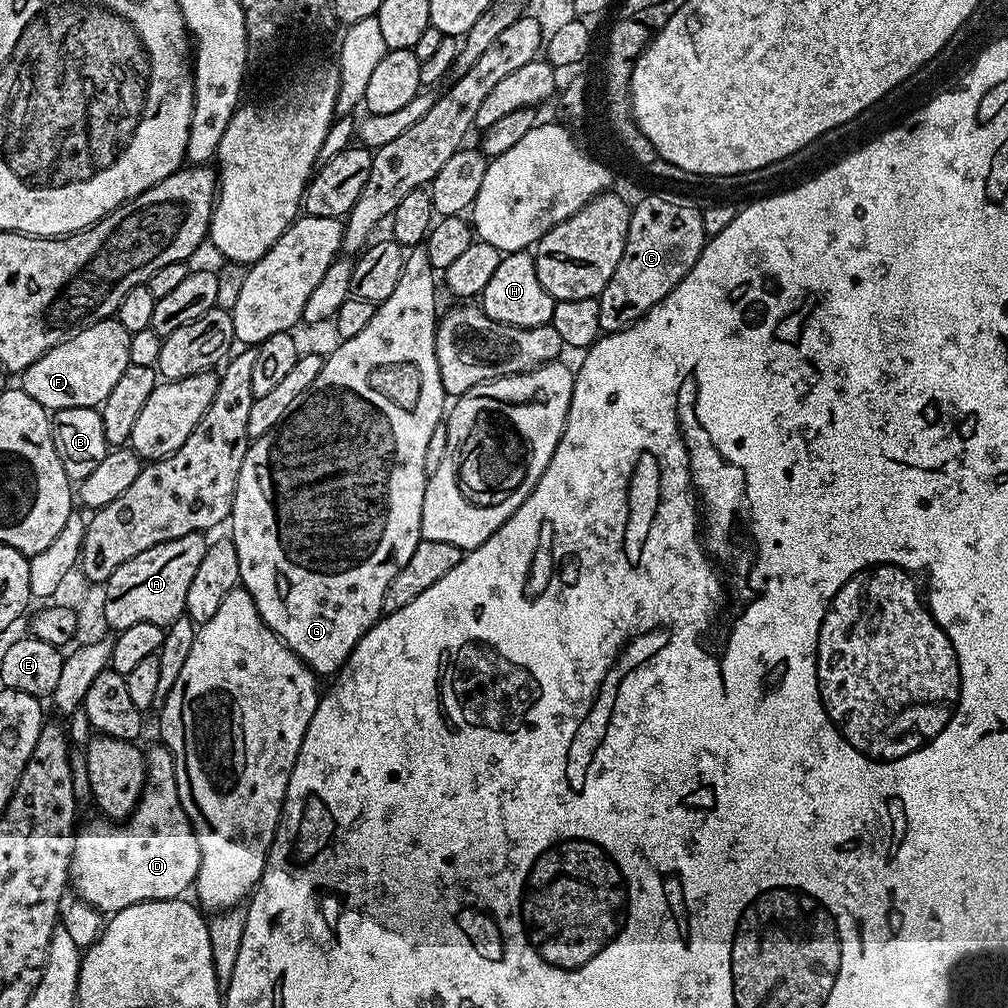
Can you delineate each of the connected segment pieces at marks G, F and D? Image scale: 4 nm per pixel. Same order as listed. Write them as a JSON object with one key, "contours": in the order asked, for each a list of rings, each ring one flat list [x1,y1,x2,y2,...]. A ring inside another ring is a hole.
{"contours":[[[417,246,411,249,404,257,402,278,398,278,394,294,390,294,390,298,380,303,374,318,366,322,366,327,360,333,354,334,354,338,349,340,341,340,338,348,326,357,318,378,314,378,312,385,304,391,296,407,269,432,255,437,249,443,242,470,238,474,236,493,232,499,230,539,234,548,238,550,240,584,254,598,258,614,266,622,266,626,270,626,270,630,274,630,274,634,283,640,288,649,296,653,320,678,339,673,350,658,354,646,358,646,362,637,376,625,384,612,384,595,390,582,394,582,398,570,402,570,402,566,410,562,414,546,418,546,422,539,420,527,426,483,426,446,430,443,430,434,434,434,434,430,441,427,446,416,446,393,436,357,436,284,438,288,437,273,430,266,430,258,424,247]],[[115,318,99,320,82,330,78,330,66,342,46,350,38,362,31,364,19,377,19,387,23,388,34,402,46,409,95,408,99,409,104,400,114,390,118,378,128,368,130,358,130,338,132,333]],[[157,742,152,749,147,749,146,752,146,783,144,790,140,794,140,802,136,809,132,811,132,815,123,822,113,822,107,818,99,818,93,824,88,824,79,829,76,833,76,841,74,842,74,850,72,851,72,861,68,867,68,875,70,877,71,891,76,891,75,894,81,901,89,904,90,907,96,908,101,914,115,914,123,908,129,908,131,904,140,904,144,900,174,900,183,897,184,891,191,889,196,882,198,874,198,866,200,865,200,851,198,850,198,838,196,831,192,829,192,823,188,821,187,814,182,810,182,802,178,798,178,786,176,785,176,767,172,761,172,751,163,743]]]}

